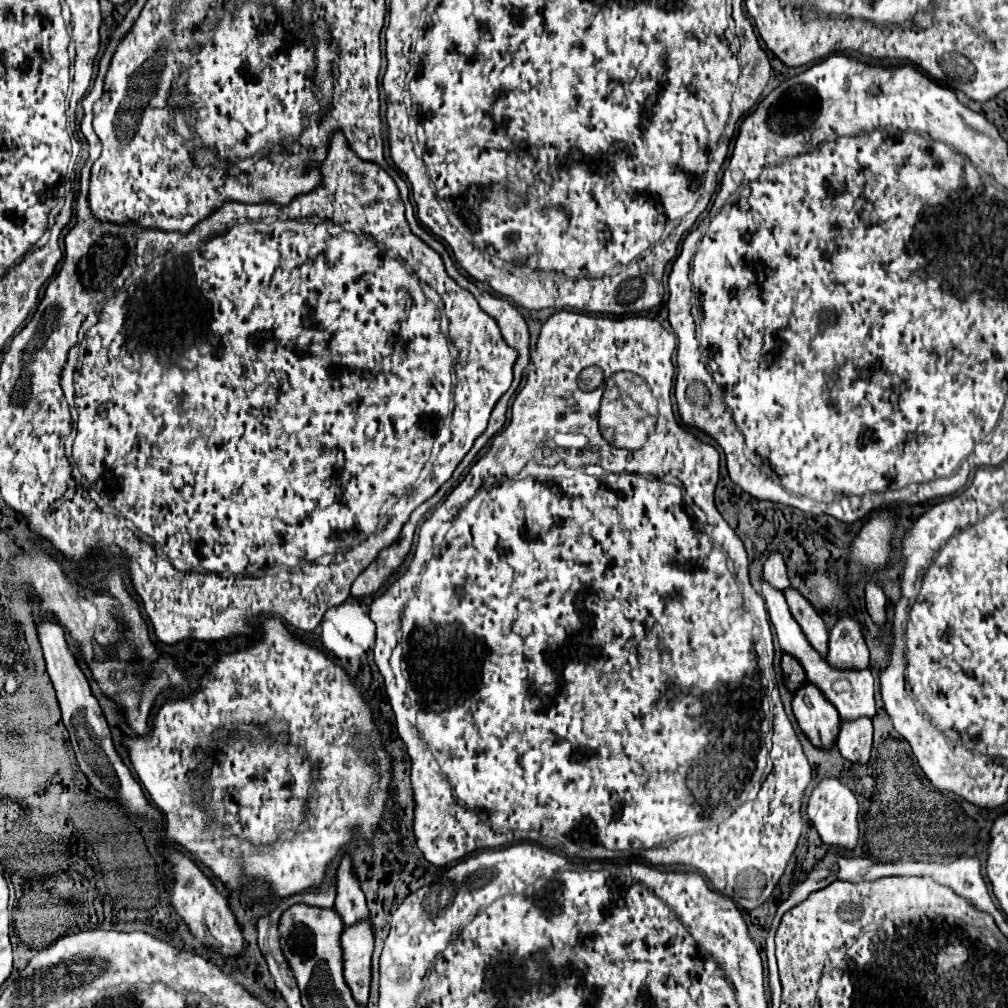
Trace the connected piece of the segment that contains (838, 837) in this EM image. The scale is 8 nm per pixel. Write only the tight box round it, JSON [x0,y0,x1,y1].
[807,777,859,851]

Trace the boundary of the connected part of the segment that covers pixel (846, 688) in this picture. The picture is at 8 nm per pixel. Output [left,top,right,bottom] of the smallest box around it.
[761,577,875,719]

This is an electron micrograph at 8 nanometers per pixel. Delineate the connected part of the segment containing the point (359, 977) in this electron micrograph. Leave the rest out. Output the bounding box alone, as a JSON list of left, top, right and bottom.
[341,921,375,1005]

